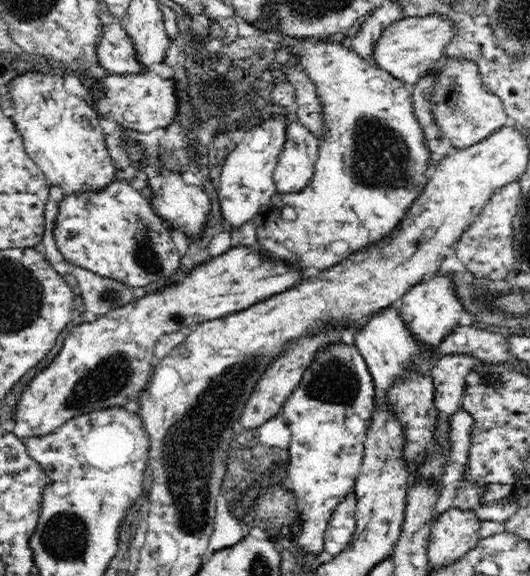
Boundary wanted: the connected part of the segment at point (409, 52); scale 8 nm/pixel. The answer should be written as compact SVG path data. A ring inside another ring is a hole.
M439 16L426 18L403 18L391 25L387 25L377 41L373 43L370 52L370 60L381 70L391 74L395 79L403 83L415 85L430 69L436 66L436 62L446 49L453 35L451 22L445 22Z

